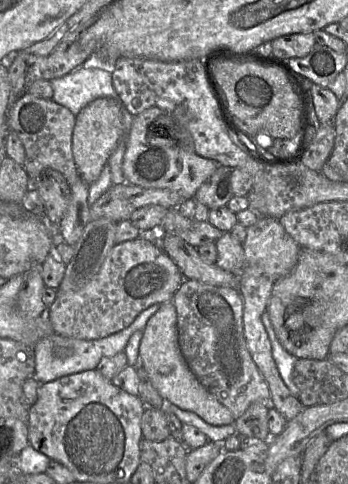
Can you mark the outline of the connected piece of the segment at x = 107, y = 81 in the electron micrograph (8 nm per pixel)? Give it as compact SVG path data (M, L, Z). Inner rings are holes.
M80 67L51 80L52 99L75 116L97 98L119 99L113 87L112 72L95 67Z

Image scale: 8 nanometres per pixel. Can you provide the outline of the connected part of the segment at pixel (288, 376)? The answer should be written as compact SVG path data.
M266 311L262 314L261 321L267 332L271 344L272 357L275 361L279 374L288 387L290 393L293 396L298 397L299 390L293 381L293 370L298 359L288 353L279 342L269 318L269 314Z

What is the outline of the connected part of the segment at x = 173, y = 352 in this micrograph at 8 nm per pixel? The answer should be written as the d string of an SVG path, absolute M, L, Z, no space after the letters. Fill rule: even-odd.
M171 301L161 304L159 310L148 320L143 330L139 359L134 367L145 369L152 386L168 403L196 414L213 426L234 423L231 412L199 382L186 363L178 341L177 311Z

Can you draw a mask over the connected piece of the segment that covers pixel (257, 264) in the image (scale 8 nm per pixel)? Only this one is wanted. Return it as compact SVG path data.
M260 217L256 224L247 227L243 249L247 265L276 281L293 270L301 247L278 219Z

